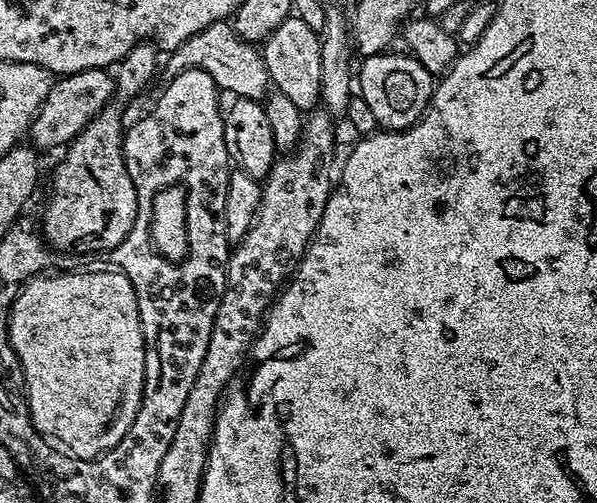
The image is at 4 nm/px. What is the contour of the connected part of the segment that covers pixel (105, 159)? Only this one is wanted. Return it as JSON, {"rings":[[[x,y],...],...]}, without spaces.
{"rings":[[[141,43],[135,45],[125,57],[114,73],[114,99],[94,118],[87,127],[67,146],[64,161],[56,165],[52,173],[52,198],[44,209],[44,225],[42,221],[42,236],[53,250],[77,249],[80,253],[104,253],[117,249],[130,235],[130,227],[136,222],[138,203],[136,202],[136,188],[130,179],[130,171],[124,162],[124,139],[126,136],[126,120],[124,121],[124,104],[131,97],[136,97],[140,89],[144,89],[152,81],[156,73],[155,44]]]}

